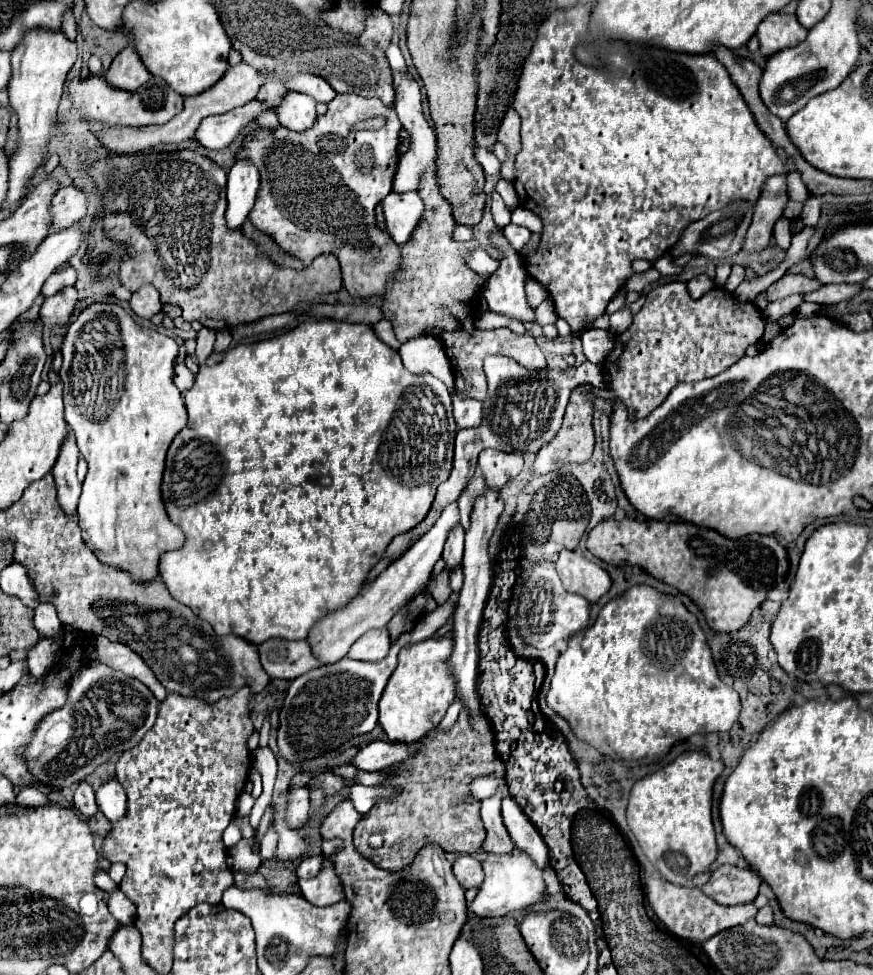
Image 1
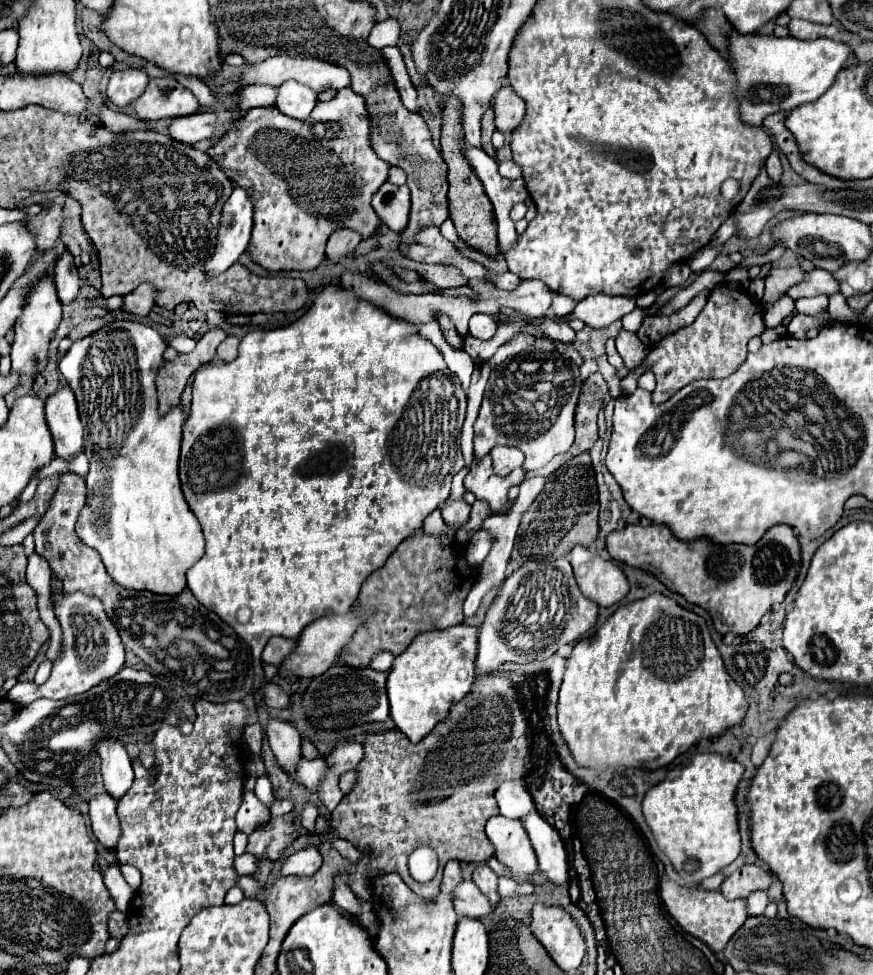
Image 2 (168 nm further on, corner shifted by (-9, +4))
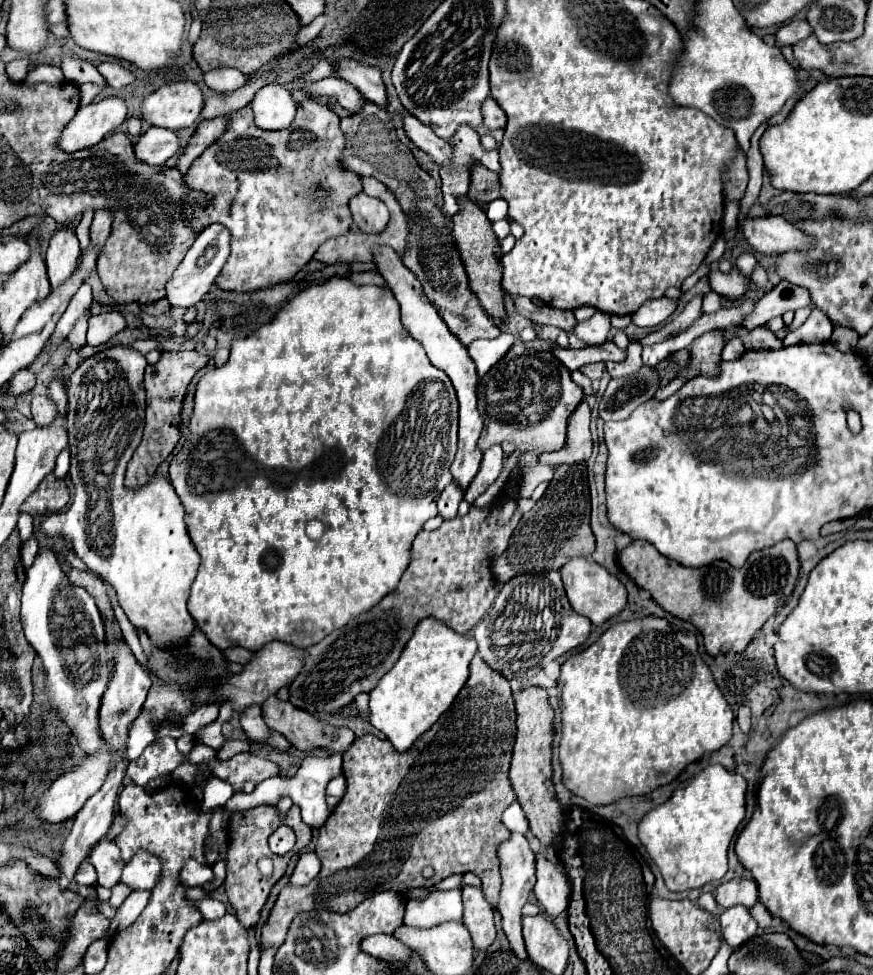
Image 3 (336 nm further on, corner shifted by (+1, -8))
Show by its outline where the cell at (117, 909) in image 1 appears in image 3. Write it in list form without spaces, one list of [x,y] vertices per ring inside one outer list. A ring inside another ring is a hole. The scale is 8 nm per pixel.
[[[137,851],[131,861],[125,865],[121,883],[129,885],[131,889],[153,889],[157,881],[161,879],[163,867],[157,857],[153,857],[149,851]]]

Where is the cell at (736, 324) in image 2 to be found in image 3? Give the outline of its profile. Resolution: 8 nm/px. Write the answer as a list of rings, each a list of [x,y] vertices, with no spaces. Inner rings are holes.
[[[711,331],[711,333],[701,335],[701,337],[695,339],[695,343],[691,345],[691,347],[693,347],[693,357],[691,357],[691,361],[689,361],[689,365],[687,365],[685,369],[689,369],[689,367],[699,367],[699,369],[701,369],[701,375],[715,377],[715,375],[717,375],[717,365],[721,363],[719,353],[721,353],[723,345],[725,345],[725,339],[723,339],[723,335],[721,335],[719,331]]]

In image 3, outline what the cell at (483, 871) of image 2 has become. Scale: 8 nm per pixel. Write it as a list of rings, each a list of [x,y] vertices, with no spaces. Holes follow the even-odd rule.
[[[463,887],[463,925],[467,927],[477,951],[485,951],[495,941],[497,929],[493,909],[479,887]]]

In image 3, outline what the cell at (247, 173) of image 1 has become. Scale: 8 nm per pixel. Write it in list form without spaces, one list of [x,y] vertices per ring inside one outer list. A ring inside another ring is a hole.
[[[213,225],[213,227],[207,227],[203,233],[199,233],[195,243],[187,251],[185,259],[181,261],[181,265],[175,269],[175,273],[165,285],[165,291],[167,291],[165,297],[171,303],[171,307],[193,307],[199,301],[203,301],[215,277],[219,275],[221,267],[225,265],[227,255],[229,255],[229,231],[225,231],[225,227]]]

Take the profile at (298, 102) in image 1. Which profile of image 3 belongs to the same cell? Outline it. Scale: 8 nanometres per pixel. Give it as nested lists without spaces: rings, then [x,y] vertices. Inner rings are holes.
[[[267,85],[251,101],[255,125],[265,131],[287,129],[293,123],[297,103],[283,85]]]

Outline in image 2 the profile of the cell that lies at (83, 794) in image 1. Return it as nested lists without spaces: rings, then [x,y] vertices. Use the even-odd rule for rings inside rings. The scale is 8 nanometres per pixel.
[[[99,793],[93,799],[89,799],[89,817],[93,825],[93,833],[107,849],[115,849],[115,843],[119,839],[119,819],[115,813],[117,801],[111,799],[107,793]]]

